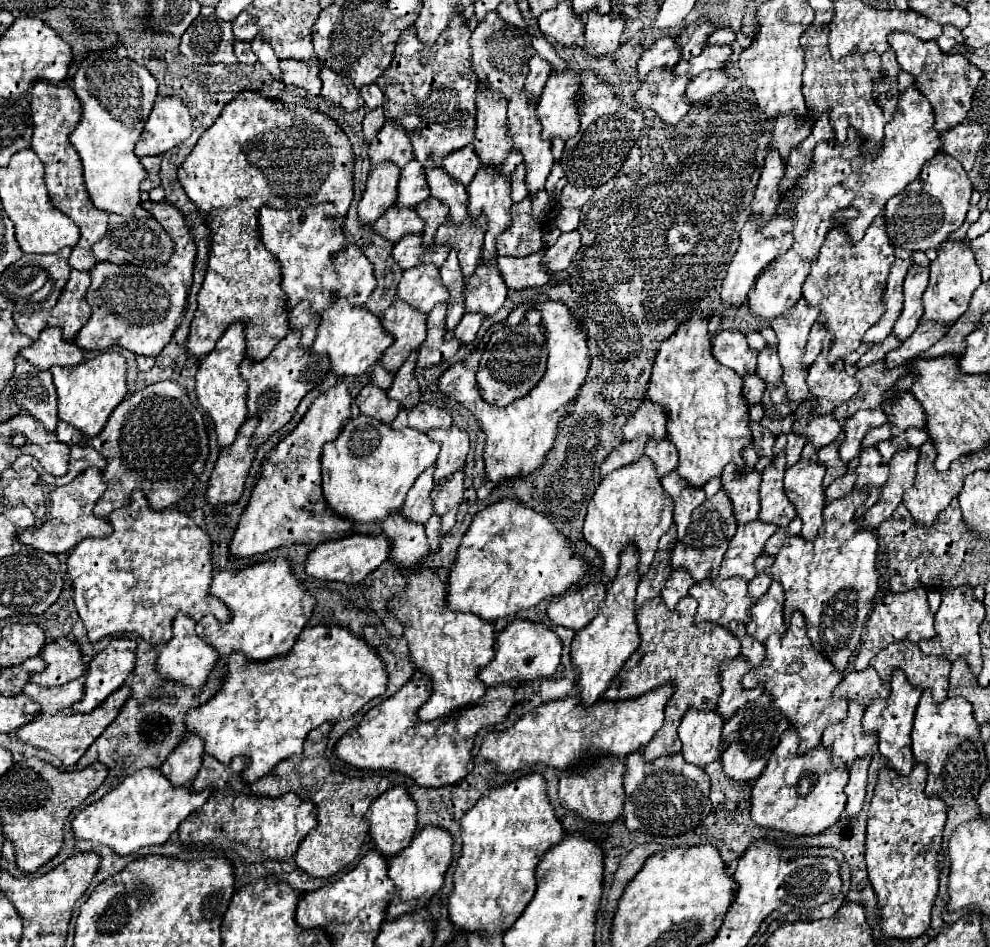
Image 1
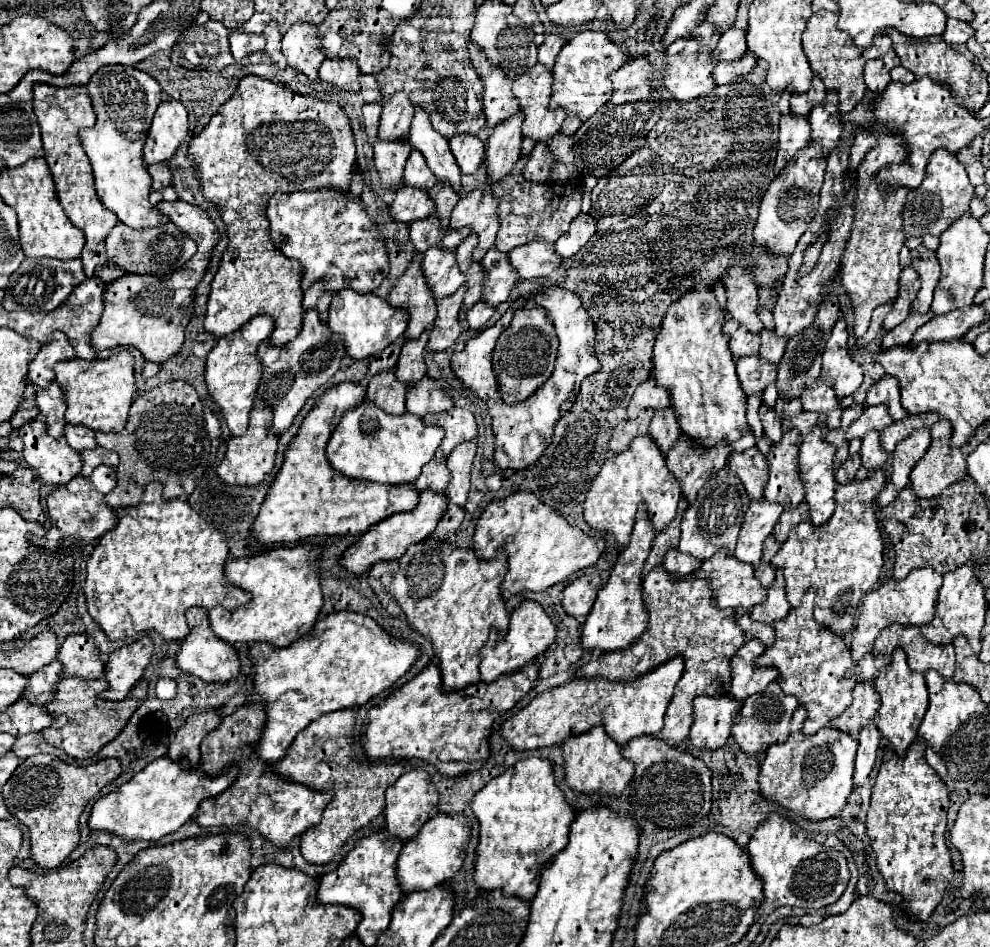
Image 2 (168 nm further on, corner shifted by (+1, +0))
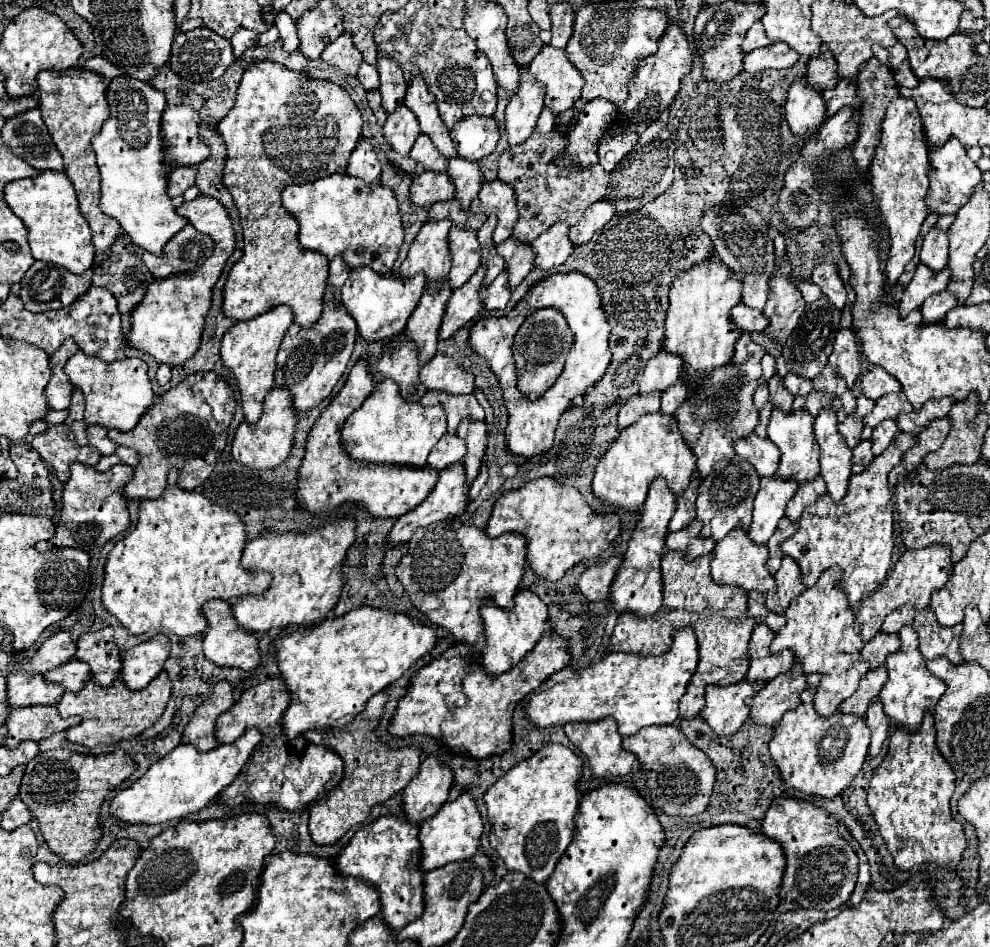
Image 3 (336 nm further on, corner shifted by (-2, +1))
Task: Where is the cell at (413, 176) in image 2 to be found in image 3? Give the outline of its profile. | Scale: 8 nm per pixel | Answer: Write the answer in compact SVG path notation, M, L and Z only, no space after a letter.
M419 134L419 138L415 140L413 148L411 148L411 158L415 158L419 164L423 164L425 170L433 170L433 172L445 172L447 168L447 160L445 156L433 146L433 142L429 140L427 134Z

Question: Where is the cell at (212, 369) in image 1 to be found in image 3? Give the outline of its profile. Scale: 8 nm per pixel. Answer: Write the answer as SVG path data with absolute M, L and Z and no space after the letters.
M275 306L251 320L233 324L221 340L221 358L225 366L233 372L237 388L241 392L241 404L247 422L257 422L263 412L263 400L275 384L275 356L279 352L281 340L287 328L293 324L295 316L289 306Z

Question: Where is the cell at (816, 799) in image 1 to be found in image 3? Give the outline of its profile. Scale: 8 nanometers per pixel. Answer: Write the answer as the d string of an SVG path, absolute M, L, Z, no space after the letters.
M807 688L799 698L799 706L783 714L781 722L775 726L769 750L789 788L821 798L835 798L859 774L867 758L871 730L865 718L853 714L835 712L829 718L819 716L813 706L813 694L815 688Z

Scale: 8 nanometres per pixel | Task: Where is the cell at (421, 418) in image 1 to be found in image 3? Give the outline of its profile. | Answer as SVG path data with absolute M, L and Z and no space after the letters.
M435 354L433 360L421 368L421 382L429 390L447 394L471 394L475 388L475 376L445 354Z

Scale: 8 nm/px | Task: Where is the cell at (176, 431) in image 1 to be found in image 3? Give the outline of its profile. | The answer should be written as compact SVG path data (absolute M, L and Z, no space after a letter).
M197 372L185 378L179 386L157 398L153 410L141 418L135 430L109 430L109 438L119 446L137 448L141 454L133 480L125 486L127 498L155 500L167 486L171 468L179 470L179 486L195 490L209 478L217 458L227 444L227 428L235 412L235 394L229 384L215 372Z

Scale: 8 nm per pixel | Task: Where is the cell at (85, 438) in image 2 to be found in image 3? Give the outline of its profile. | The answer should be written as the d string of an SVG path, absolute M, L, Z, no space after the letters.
M89 426L87 436L89 436L91 446L95 446L103 456L109 456L117 450L117 444L107 438L107 428L103 428L103 426Z

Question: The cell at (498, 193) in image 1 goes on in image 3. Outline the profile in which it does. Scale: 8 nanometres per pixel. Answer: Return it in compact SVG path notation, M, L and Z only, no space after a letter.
M521 66L521 80L517 92L509 98L505 120L509 144L521 144L535 130L543 108L545 86L529 74L529 66Z

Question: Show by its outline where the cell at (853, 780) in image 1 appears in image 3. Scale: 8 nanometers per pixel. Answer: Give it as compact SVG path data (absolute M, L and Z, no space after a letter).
M873 698L873 702L867 708L867 726L873 730L871 734L871 748L869 748L869 756L879 754L885 738L887 738L887 728L889 728L889 720L883 712L881 700Z

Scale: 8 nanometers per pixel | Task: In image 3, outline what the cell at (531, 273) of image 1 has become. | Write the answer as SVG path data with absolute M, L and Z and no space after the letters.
M555 222L539 238L535 238L531 246L537 254L535 268L551 270L555 266L561 266L573 252L573 242L569 240L569 226L565 222Z

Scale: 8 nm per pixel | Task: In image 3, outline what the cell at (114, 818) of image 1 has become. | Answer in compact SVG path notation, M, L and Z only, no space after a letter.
M247 728L235 742L219 744L209 752L201 752L191 744L181 744L165 758L159 758L133 786L121 790L111 802L111 814L133 824L161 824L199 812L237 778L259 742L261 732L257 728Z

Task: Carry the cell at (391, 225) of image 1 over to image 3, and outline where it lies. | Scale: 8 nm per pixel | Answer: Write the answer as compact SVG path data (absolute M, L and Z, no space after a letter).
M431 170L417 176L411 184L411 202L419 206L431 206L439 200L455 198L455 186L447 172L435 174Z

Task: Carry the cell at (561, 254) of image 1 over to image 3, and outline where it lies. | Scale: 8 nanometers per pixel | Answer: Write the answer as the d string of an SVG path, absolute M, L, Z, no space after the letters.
M603 198L603 200L597 200L593 202L583 218L569 230L569 238L573 244L583 244L583 242L589 242L591 236L601 230L613 216L615 216L615 204L609 200L609 198Z

